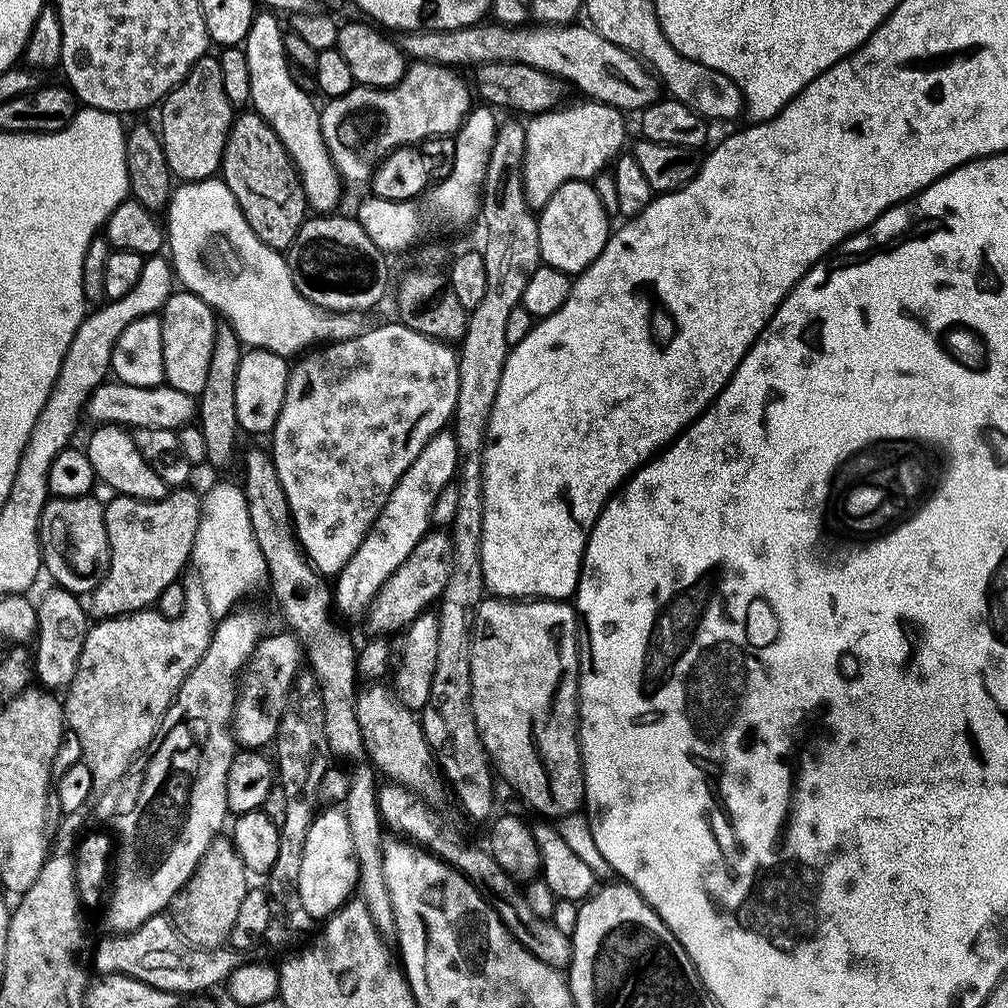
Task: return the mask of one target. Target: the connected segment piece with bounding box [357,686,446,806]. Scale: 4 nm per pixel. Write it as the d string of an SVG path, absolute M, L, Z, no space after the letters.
M368 686L368 689L365 687L357 702L357 718L361 724L361 732L364 735L367 755L370 757L371 763L378 769L381 777L386 778L386 776L389 776L392 779L389 781L395 782L400 786L407 786L421 800L429 805L436 806L436 803L444 796L446 780L442 775L437 753L433 752L432 747L428 745L421 717L413 709L407 708L405 704L401 704L391 687L380 687L384 686Z

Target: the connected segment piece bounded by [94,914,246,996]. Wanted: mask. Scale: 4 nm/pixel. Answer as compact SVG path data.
M164 914L156 916L138 931L112 934L96 950L94 964L99 975L118 975L134 978L154 989L175 992L179 996L206 994L210 988L227 983L234 970L246 962L245 955L233 948L195 948L181 938L175 924Z

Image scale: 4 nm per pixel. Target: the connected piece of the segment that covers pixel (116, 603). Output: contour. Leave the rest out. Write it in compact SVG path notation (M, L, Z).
M181 487L179 490L169 491L165 500L135 500L129 496L116 496L107 501L106 534L110 538L110 570L106 578L91 593L90 612L97 621L118 619L122 616L143 612L149 606L155 605L171 584L181 579L184 567L190 564L192 551L198 538L198 526L202 518L204 501L201 493L191 492L191 487Z

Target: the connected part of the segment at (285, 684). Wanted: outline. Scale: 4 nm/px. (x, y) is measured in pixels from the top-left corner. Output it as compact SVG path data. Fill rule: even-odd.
M287 634L288 636L272 636L269 635L267 638L261 639L260 646L256 650L256 655L252 657L246 671L242 676L242 683L238 688L238 699L236 702L236 719L234 721L234 731L236 734L237 745L244 750L264 750L267 749L267 744L270 746L277 743L277 736L280 732L280 724L283 722L284 711L288 708L288 700L291 697L293 688L296 684L296 679L301 675L302 668L300 668L300 663L304 664L306 657L305 653L302 651L302 645L295 635Z

